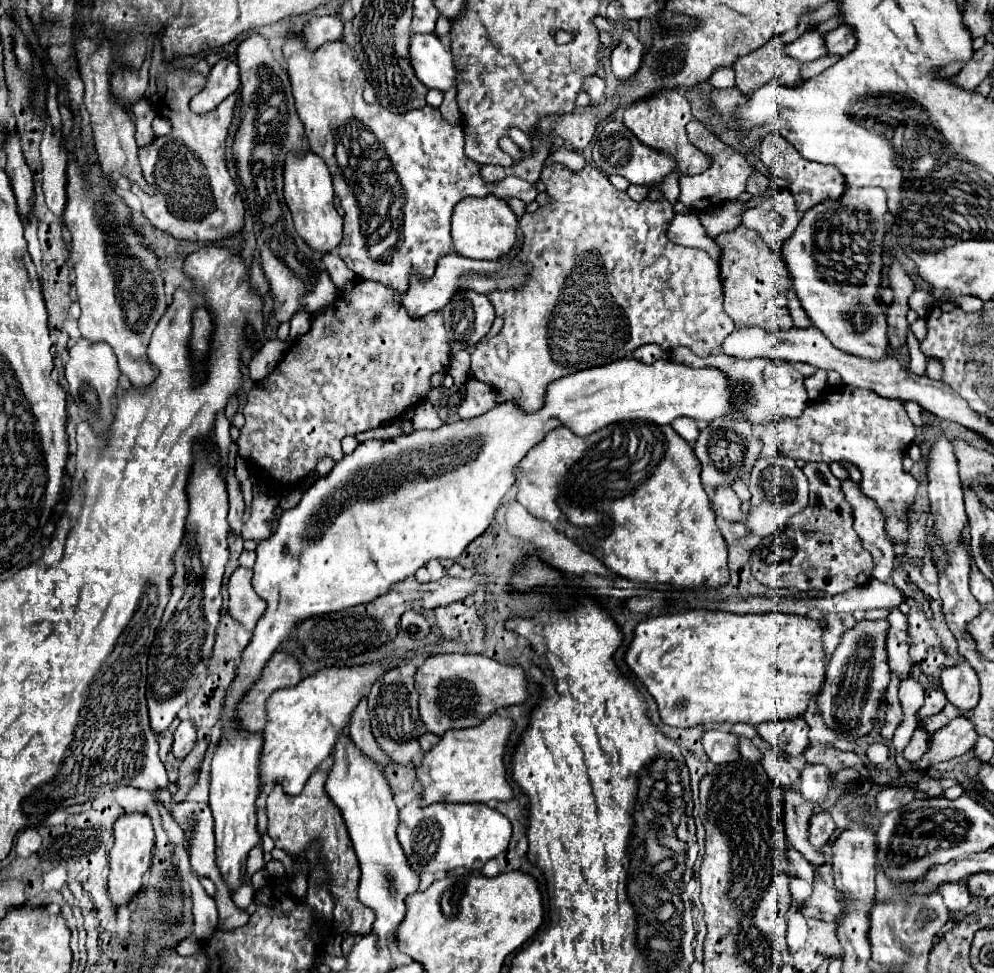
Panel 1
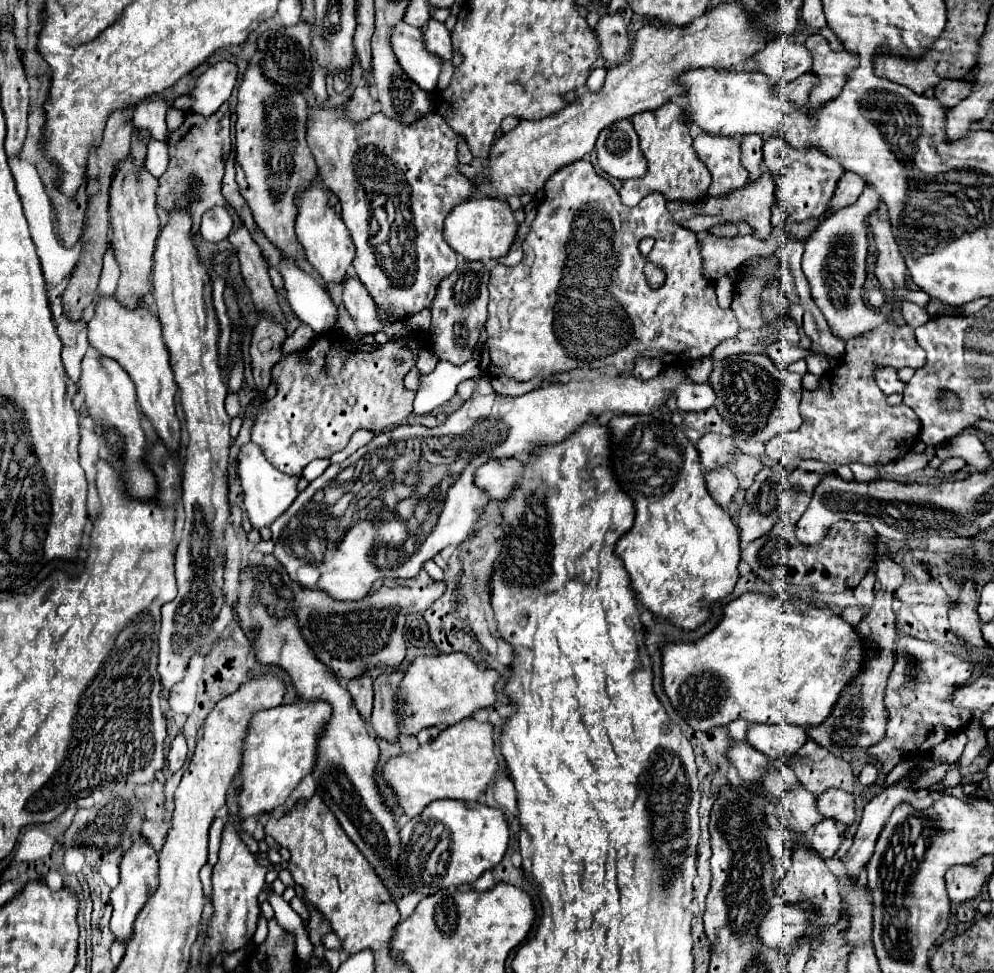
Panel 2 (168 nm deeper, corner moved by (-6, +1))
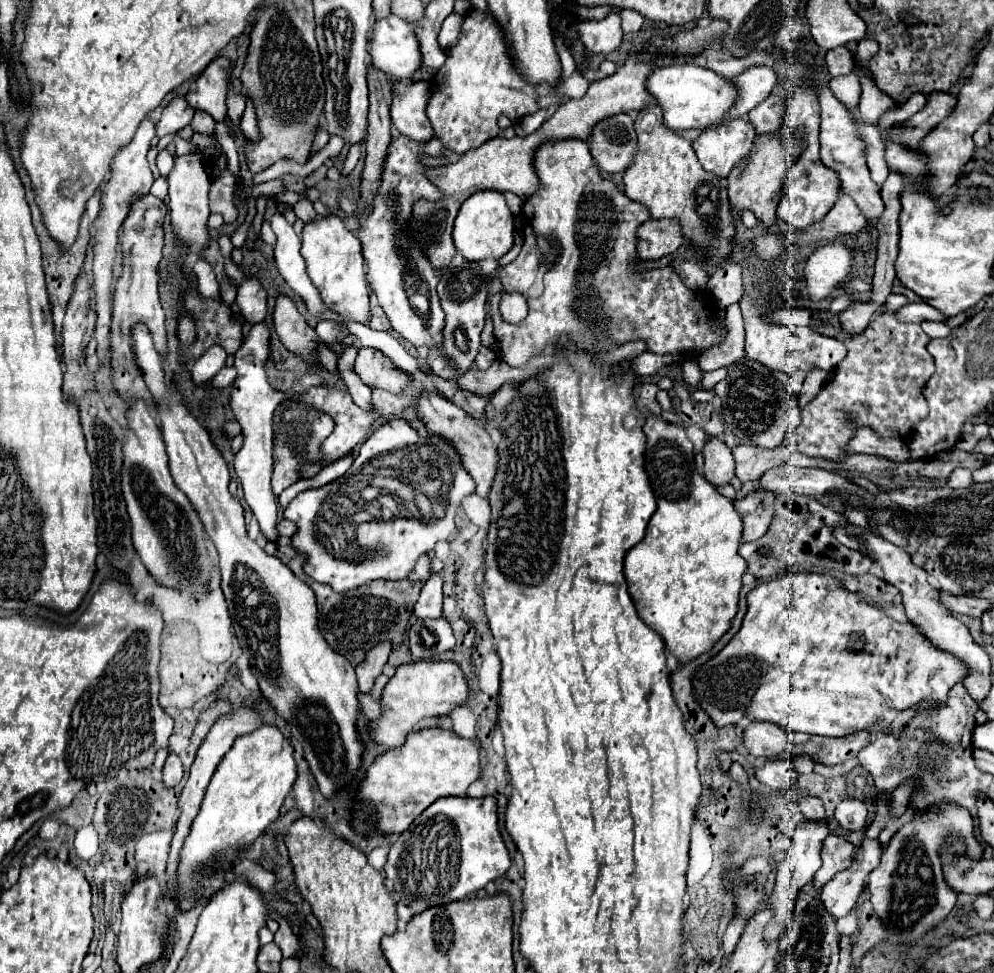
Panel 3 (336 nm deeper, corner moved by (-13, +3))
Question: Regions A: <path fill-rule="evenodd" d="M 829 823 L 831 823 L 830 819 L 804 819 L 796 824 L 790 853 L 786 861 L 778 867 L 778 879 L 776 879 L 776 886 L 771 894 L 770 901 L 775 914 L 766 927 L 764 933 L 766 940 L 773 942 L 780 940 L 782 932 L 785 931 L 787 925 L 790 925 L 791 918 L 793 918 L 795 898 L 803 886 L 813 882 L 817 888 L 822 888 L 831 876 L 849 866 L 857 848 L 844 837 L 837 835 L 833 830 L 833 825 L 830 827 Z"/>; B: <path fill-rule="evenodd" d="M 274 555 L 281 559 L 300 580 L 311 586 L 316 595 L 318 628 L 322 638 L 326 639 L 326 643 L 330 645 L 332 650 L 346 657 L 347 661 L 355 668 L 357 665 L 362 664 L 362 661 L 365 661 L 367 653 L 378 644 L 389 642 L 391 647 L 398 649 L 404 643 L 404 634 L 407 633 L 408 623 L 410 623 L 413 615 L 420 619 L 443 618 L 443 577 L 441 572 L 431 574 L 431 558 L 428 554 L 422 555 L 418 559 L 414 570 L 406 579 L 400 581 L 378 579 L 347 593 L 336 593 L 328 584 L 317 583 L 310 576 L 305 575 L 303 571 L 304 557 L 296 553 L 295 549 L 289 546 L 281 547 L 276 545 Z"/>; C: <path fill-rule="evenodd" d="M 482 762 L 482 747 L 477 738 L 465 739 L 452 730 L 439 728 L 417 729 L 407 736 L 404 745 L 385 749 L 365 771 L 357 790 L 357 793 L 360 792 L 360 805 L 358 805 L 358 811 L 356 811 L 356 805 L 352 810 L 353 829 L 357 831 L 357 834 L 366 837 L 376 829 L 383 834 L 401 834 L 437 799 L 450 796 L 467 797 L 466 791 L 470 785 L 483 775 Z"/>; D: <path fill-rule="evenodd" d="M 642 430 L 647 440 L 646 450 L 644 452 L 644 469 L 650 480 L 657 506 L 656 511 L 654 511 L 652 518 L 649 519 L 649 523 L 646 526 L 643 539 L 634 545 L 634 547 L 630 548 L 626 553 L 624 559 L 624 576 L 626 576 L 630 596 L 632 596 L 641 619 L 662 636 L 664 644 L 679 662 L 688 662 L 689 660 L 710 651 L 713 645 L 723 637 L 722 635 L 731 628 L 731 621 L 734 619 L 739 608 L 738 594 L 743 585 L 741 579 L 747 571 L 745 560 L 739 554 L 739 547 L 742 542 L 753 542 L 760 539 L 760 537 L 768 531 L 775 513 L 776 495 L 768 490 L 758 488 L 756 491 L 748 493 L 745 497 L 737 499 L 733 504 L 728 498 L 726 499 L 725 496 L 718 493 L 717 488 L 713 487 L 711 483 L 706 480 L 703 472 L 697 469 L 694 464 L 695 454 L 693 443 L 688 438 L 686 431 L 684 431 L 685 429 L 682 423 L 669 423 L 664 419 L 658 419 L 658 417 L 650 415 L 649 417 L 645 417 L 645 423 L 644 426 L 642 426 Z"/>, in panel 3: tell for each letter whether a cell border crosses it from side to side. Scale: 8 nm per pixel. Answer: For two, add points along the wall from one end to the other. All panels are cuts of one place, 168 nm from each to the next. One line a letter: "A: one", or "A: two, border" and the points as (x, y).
A: two, border (832, 829), (823, 841), (820, 851), (821, 864), (814, 874), (813, 881)
B: two, border (431, 574), (421, 587), (413, 607), (414, 614)
C: one
D: two, border (733, 504), (742, 521), (742, 541)

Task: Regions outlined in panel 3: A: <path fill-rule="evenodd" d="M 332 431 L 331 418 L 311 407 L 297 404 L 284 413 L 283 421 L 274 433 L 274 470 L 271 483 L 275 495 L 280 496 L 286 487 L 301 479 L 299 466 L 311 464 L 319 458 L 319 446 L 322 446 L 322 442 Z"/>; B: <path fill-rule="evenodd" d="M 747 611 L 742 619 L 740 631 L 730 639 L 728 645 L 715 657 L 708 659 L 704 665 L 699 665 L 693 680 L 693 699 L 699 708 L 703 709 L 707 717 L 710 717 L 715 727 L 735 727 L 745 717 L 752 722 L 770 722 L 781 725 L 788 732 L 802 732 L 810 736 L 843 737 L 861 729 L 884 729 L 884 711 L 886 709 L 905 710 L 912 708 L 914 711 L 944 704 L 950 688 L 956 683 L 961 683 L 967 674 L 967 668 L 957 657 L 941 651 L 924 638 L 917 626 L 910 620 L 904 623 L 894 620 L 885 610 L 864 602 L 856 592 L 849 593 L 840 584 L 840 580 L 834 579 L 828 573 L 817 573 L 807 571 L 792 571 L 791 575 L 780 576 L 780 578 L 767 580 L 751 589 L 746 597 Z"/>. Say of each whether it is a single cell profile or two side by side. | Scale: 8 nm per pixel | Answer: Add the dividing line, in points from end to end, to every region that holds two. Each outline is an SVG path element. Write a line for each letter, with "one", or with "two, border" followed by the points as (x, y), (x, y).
A: one
B: one

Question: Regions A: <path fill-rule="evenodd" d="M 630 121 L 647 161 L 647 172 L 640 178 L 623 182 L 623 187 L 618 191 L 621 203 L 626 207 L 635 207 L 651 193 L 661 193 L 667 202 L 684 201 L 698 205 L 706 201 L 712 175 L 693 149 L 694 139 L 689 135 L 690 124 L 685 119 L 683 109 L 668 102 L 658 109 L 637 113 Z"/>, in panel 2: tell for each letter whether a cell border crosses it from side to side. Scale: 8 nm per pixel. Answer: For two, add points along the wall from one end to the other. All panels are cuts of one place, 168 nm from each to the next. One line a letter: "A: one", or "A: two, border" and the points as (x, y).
A: one

